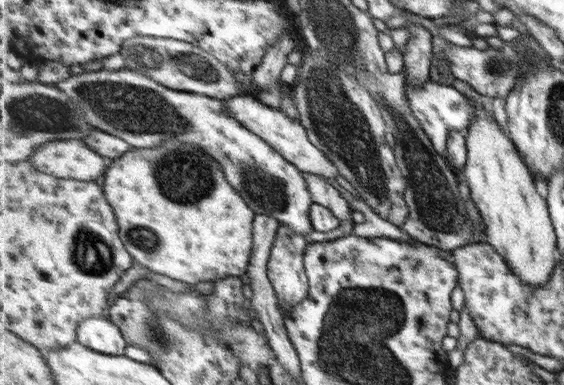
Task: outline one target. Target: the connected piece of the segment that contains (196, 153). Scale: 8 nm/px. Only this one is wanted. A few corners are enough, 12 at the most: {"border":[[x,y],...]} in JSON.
{"border":[[169,139],[111,162],[137,262],[188,285],[248,273],[258,214]]}

